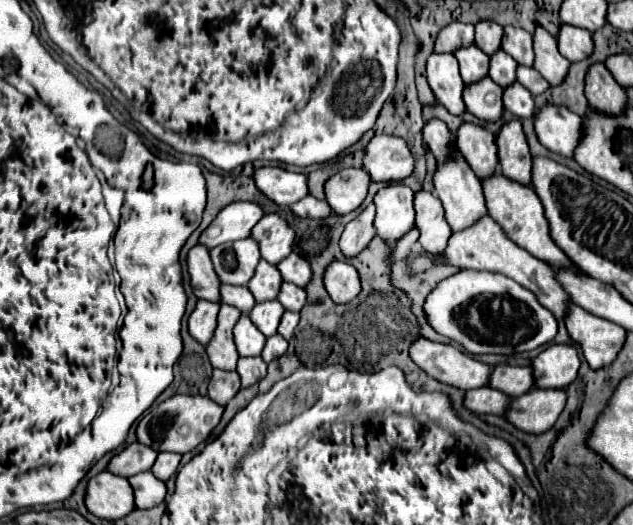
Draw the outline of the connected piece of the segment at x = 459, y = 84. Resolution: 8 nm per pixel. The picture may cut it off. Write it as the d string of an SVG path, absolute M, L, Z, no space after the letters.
M431 54L427 60L427 80L439 104L451 114L461 116L467 108L461 100L465 82L459 74L459 64L453 54Z

